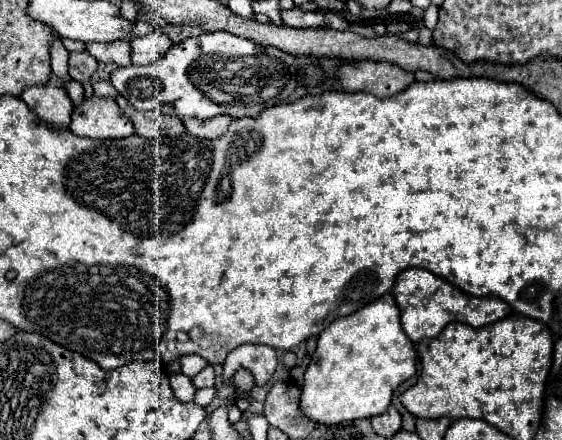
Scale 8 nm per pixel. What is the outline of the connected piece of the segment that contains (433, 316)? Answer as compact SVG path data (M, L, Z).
M407 268L401 274L397 274L391 294L401 310L401 324L411 342L439 336L449 322L465 322L465 324L471 324L473 328L481 328L511 314L511 308L499 298L469 296L459 288L455 288L453 284L449 284L447 280L423 268Z

